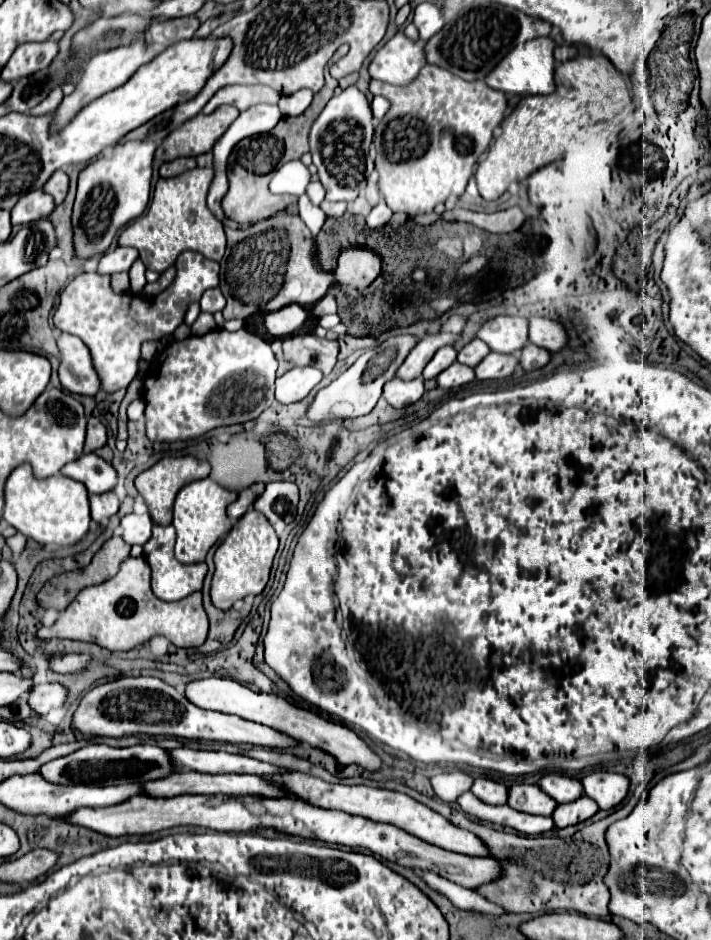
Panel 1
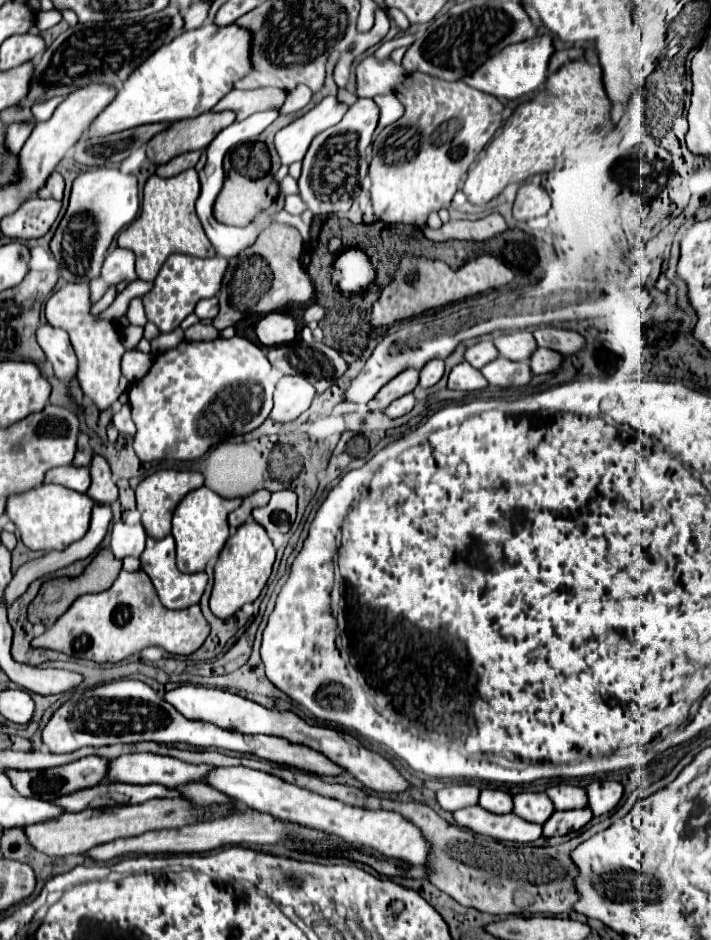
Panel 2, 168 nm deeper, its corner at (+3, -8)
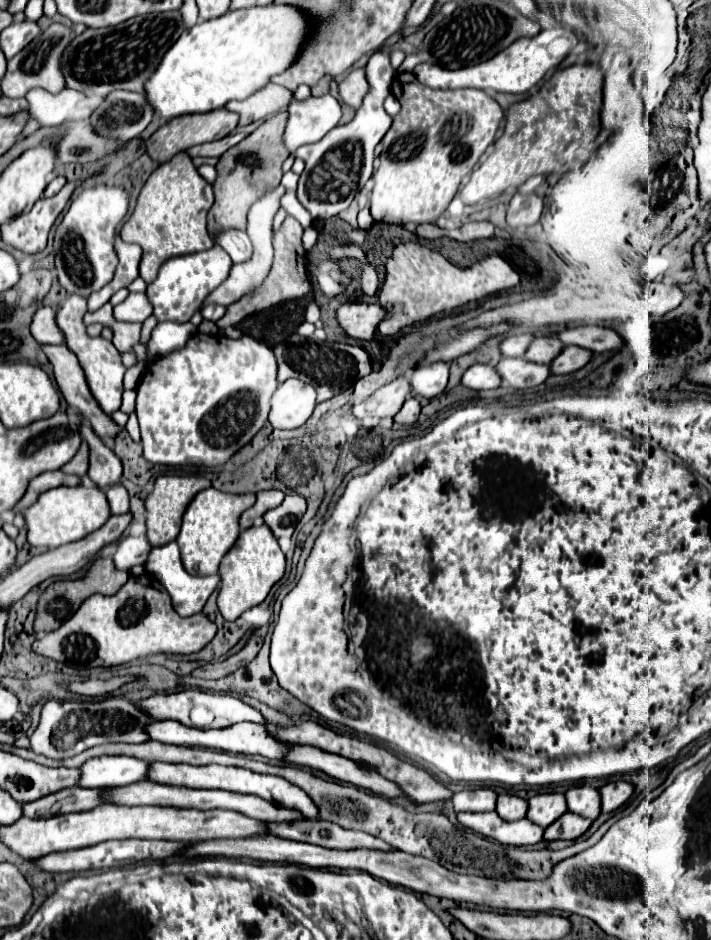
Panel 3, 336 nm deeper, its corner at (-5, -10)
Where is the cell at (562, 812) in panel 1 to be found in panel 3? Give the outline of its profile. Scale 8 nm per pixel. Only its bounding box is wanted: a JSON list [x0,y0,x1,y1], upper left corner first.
[544,812,592,840]

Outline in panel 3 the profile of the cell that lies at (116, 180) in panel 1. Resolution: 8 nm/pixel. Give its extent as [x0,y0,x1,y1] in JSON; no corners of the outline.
[54,184,130,298]

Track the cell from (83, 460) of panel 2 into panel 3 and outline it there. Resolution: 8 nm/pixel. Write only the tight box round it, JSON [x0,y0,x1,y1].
[64,442,88,478]

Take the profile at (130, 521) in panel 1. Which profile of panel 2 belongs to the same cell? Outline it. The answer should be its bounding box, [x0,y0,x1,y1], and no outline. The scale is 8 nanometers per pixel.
[110,522,146,560]

